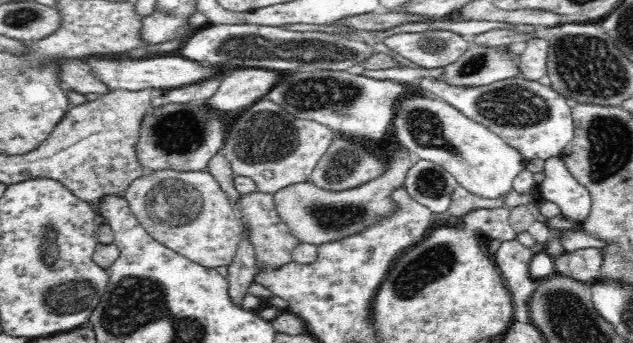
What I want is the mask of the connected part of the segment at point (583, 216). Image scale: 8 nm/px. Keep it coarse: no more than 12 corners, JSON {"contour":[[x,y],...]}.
{"contour":[[560,157],[548,159],[540,185],[543,200],[566,219],[585,223],[590,192]]}

